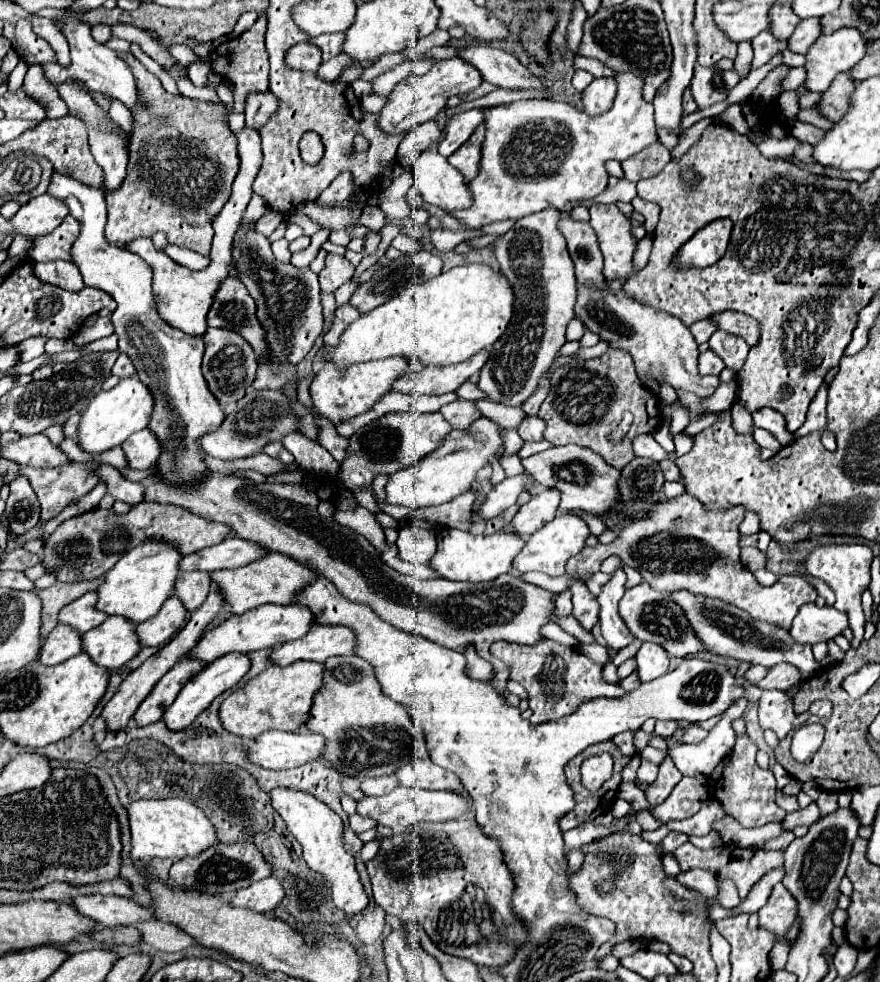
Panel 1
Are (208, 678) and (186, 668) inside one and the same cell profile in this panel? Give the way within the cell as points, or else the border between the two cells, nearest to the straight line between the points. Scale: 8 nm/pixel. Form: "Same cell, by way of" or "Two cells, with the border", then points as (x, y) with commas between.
Two cells, with the border (162, 720), (163, 713), (177, 698), (183, 685), (193, 675), (200, 673), (201, 669), (206, 667), (206, 664)

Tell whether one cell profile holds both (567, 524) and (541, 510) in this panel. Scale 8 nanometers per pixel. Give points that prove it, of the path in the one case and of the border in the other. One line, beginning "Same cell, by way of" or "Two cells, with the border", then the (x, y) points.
Two cells, with the border (525, 539), (529, 538), (535, 531), (542, 529), (543, 525), (552, 521), (559, 512)

